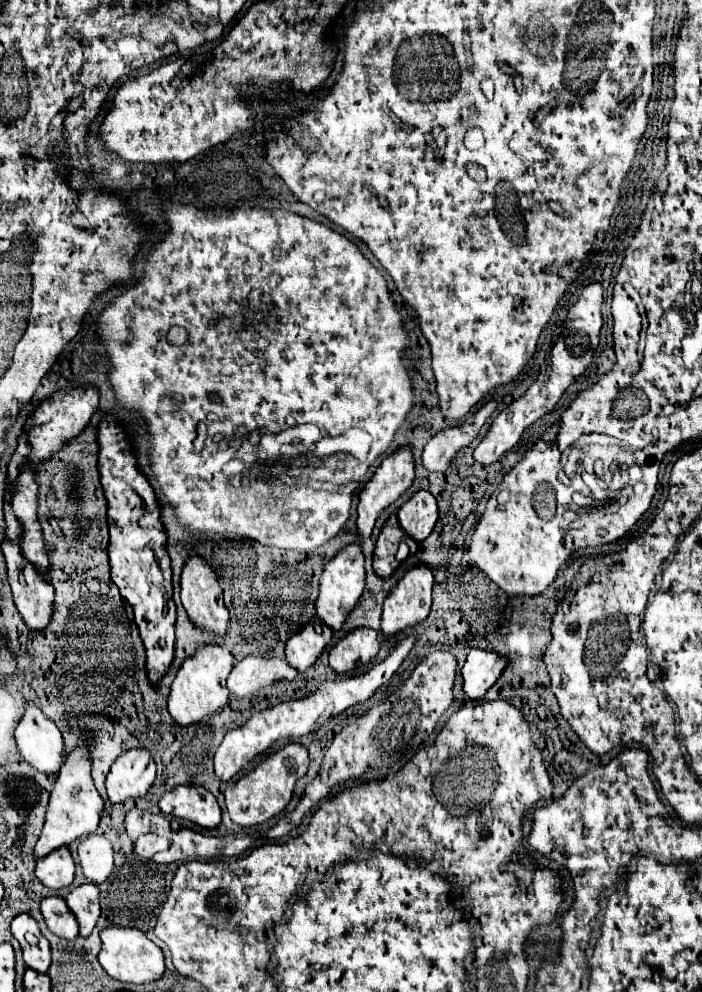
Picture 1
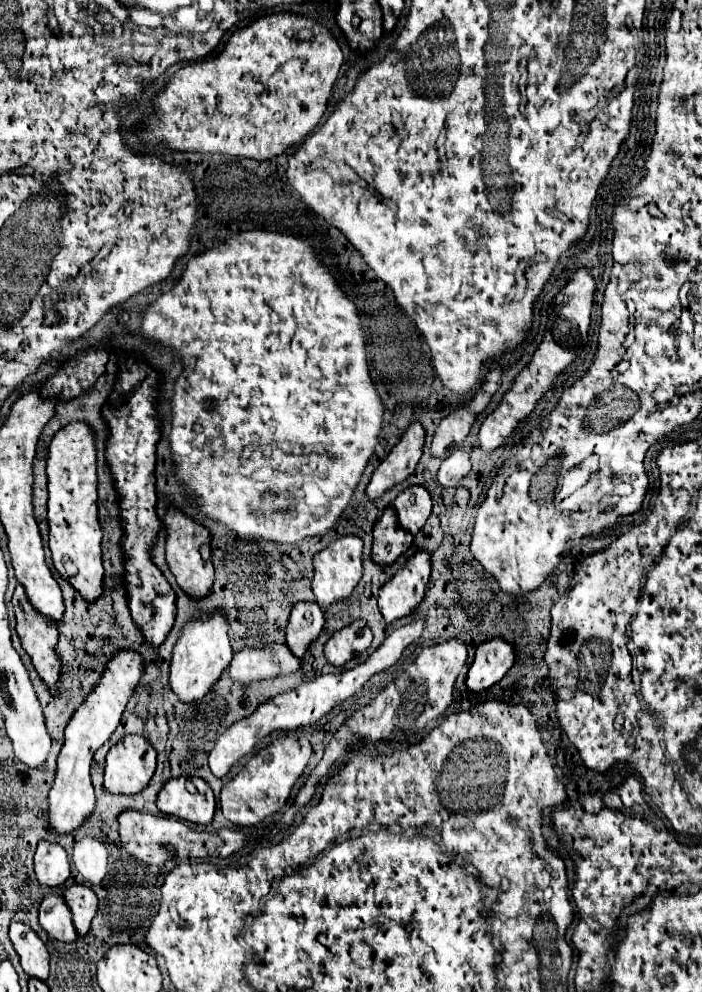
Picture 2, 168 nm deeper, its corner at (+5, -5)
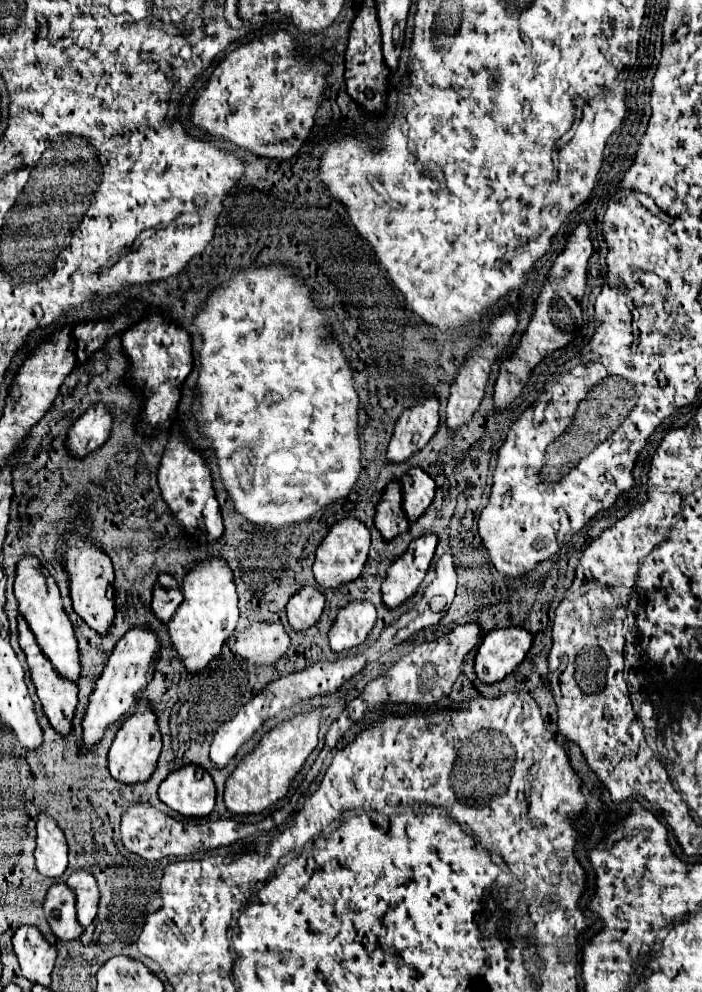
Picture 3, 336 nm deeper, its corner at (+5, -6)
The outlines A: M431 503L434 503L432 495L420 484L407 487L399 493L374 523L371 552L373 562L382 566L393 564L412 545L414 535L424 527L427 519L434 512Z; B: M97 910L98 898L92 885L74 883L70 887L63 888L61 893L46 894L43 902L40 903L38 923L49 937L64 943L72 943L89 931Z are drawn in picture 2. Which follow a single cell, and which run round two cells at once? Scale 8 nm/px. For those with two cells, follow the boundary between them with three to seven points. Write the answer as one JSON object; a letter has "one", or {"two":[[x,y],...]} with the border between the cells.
{"A":{"two":[[392,503],[398,522],[413,536]]},"B":{"two":[[61,892],[71,913],[72,925],[79,936]]}}

